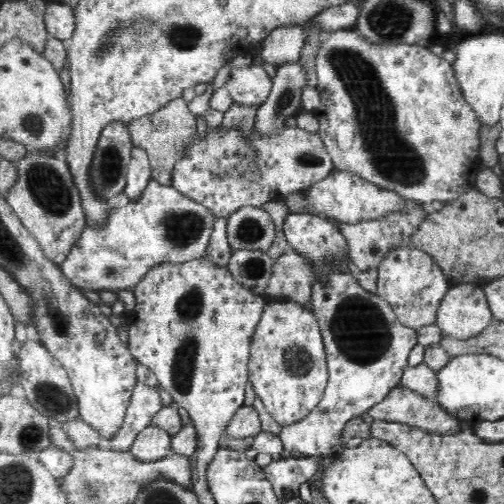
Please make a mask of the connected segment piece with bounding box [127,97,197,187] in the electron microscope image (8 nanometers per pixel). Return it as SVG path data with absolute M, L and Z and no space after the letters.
M182 97L171 100L154 114L129 121L127 127L133 144L148 155L152 179L165 187L173 186L175 164L190 154L190 144L197 134L196 117L190 113L187 102Z

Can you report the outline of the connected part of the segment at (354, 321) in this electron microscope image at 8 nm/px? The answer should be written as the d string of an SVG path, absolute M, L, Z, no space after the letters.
M351 266L346 274L331 274L326 283L320 282L314 288L310 310L315 314L323 336L328 384L319 406L300 423L283 427L278 435L286 455L298 452L304 457L320 459L320 470L312 478L312 491L326 500L326 472L332 464L343 459L346 424L356 416L362 417L400 384L402 370L411 366L408 360L419 344L416 331L405 327L392 307L377 294L364 290L355 276L356 271Z

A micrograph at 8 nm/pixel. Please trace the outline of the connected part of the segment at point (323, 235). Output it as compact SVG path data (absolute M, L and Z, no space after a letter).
M288 213L284 219L283 233L288 241L289 248L306 254L314 262L321 263L324 257L347 257L347 264L350 264L344 236L336 231L336 227L336 224L330 222L328 218L316 214Z

